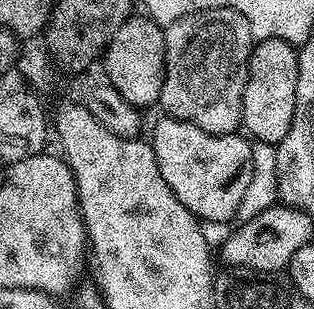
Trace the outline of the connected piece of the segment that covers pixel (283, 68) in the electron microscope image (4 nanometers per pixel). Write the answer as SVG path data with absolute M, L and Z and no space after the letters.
M279 38L255 41L254 49L250 51L248 80L244 84L242 101L242 126L254 142L276 144L288 136L288 128L296 112L297 79L298 50L295 47Z

